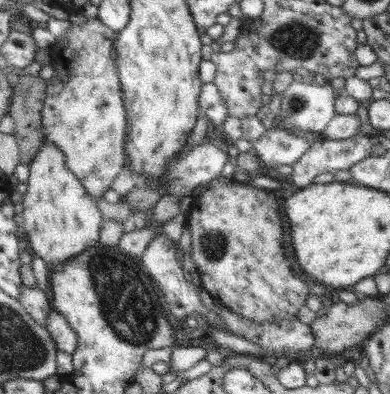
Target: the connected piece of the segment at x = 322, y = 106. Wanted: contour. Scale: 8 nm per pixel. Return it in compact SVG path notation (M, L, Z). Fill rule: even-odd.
M293 82L281 93L280 110L293 127L323 132L336 114L335 90L331 84L309 85Z

